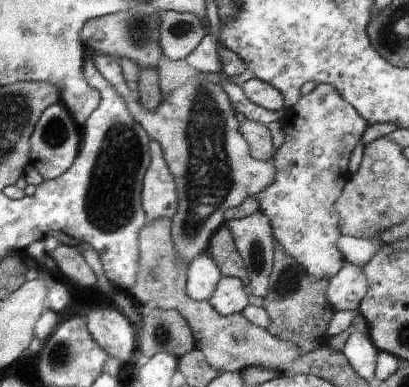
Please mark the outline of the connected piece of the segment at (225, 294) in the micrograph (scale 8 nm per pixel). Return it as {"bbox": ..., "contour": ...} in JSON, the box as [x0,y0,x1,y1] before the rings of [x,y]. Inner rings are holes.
{"bbox":[208,278,263,316],"contour":[[[221,278],[215,294],[208,300],[211,306],[222,315],[229,316],[233,313],[240,313],[247,307],[247,304],[262,307],[263,298],[253,294],[240,278]]]}

